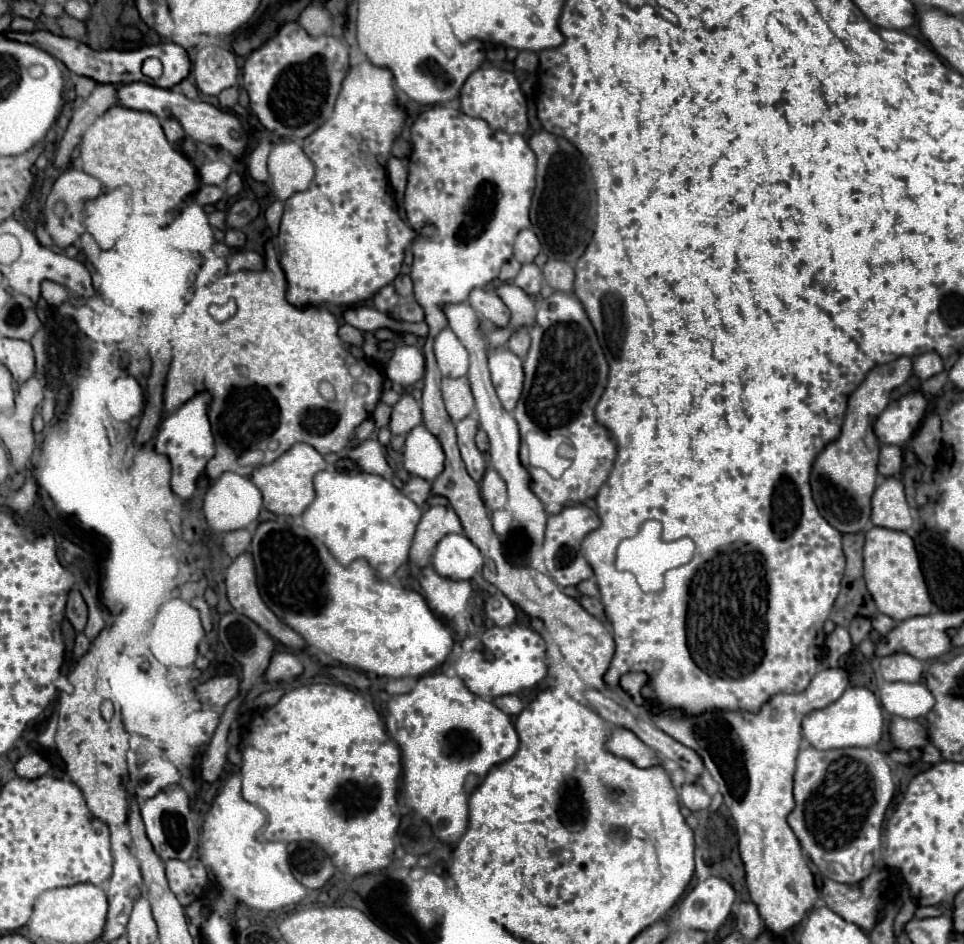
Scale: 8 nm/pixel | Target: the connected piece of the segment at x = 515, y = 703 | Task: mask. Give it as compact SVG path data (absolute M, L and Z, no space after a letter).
M506 695L506 697L496 697L496 699L494 699L494 705L496 705L498 709L502 709L504 713L512 715L512 717L520 715L520 711L524 709L522 701L520 701L520 699L516 697L516 695Z

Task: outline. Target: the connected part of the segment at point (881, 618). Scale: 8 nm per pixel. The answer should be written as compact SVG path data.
M878 613L878 615L872 617L872 627L874 627L880 635L886 635L894 625L896 625L896 621L890 619L890 617L886 617L886 615L880 615L880 613Z

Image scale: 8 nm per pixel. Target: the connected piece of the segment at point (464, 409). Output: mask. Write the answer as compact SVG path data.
M444 377L442 379L442 397L444 397L444 405L446 411L450 413L452 421L460 421L462 417L470 415L474 409L474 397L470 391L470 383L468 377Z

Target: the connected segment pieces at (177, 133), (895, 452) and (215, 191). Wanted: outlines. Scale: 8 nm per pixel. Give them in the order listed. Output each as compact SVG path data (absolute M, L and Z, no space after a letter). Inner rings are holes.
M166 119L166 121L162 123L162 129L164 129L164 133L166 133L166 137L168 137L170 143L176 143L176 141L180 141L180 139L184 137L182 125L180 125L176 119Z
M886 445L880 449L878 473L882 477L898 477L902 471L902 449L896 445Z
M202 185L196 193L196 201L200 205L214 205L224 197L224 189L218 185Z

